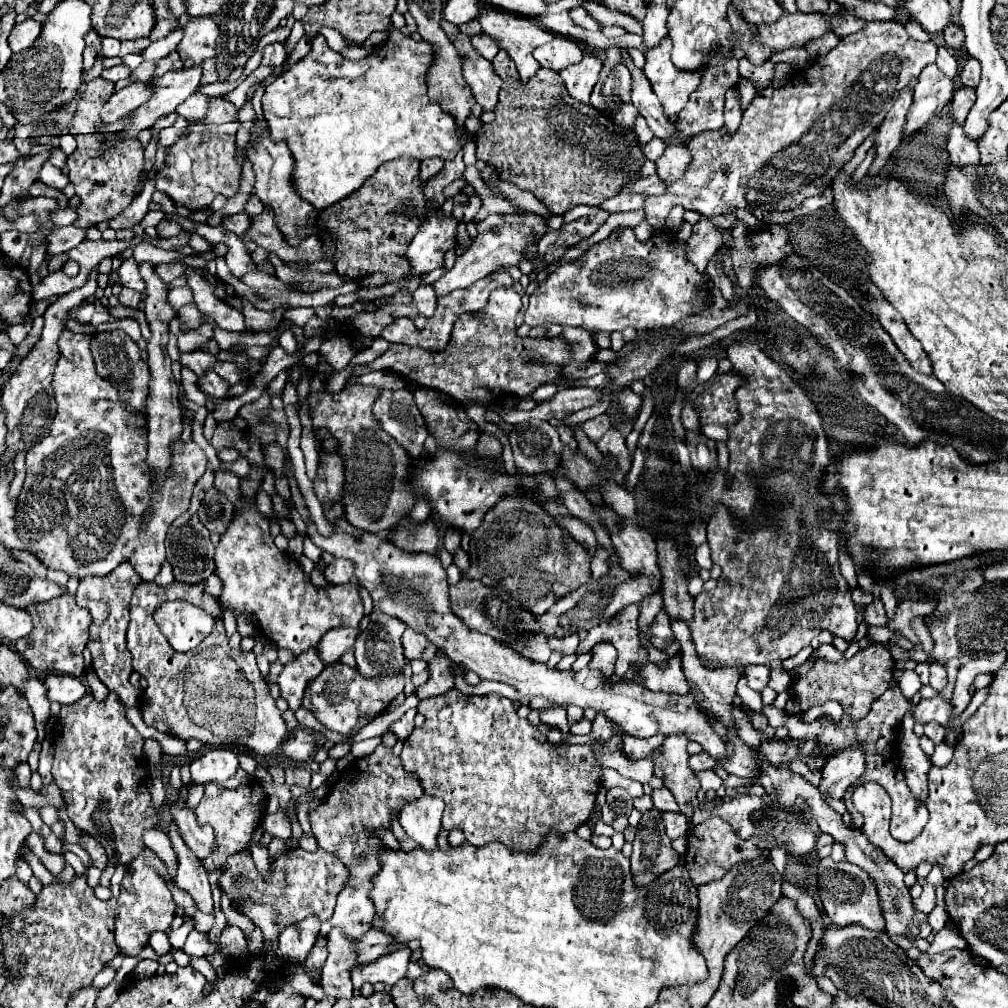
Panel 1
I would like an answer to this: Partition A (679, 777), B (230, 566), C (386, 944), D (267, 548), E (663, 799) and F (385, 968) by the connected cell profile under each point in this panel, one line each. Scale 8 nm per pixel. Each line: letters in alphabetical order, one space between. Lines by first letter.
A
B D
C
E
F

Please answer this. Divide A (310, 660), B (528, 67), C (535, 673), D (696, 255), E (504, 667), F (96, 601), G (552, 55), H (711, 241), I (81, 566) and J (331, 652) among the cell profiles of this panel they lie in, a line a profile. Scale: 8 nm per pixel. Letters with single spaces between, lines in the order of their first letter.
A
B
C E
D H
F
G
I
J

